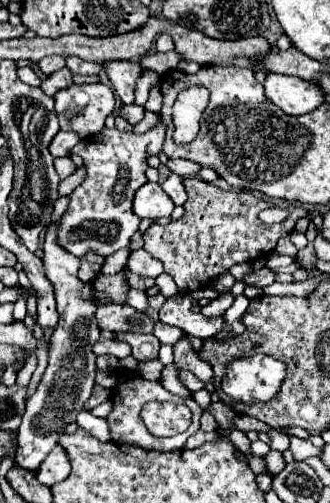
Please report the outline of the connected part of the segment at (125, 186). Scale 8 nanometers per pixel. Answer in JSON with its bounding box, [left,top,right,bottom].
[59,123,165,257]

